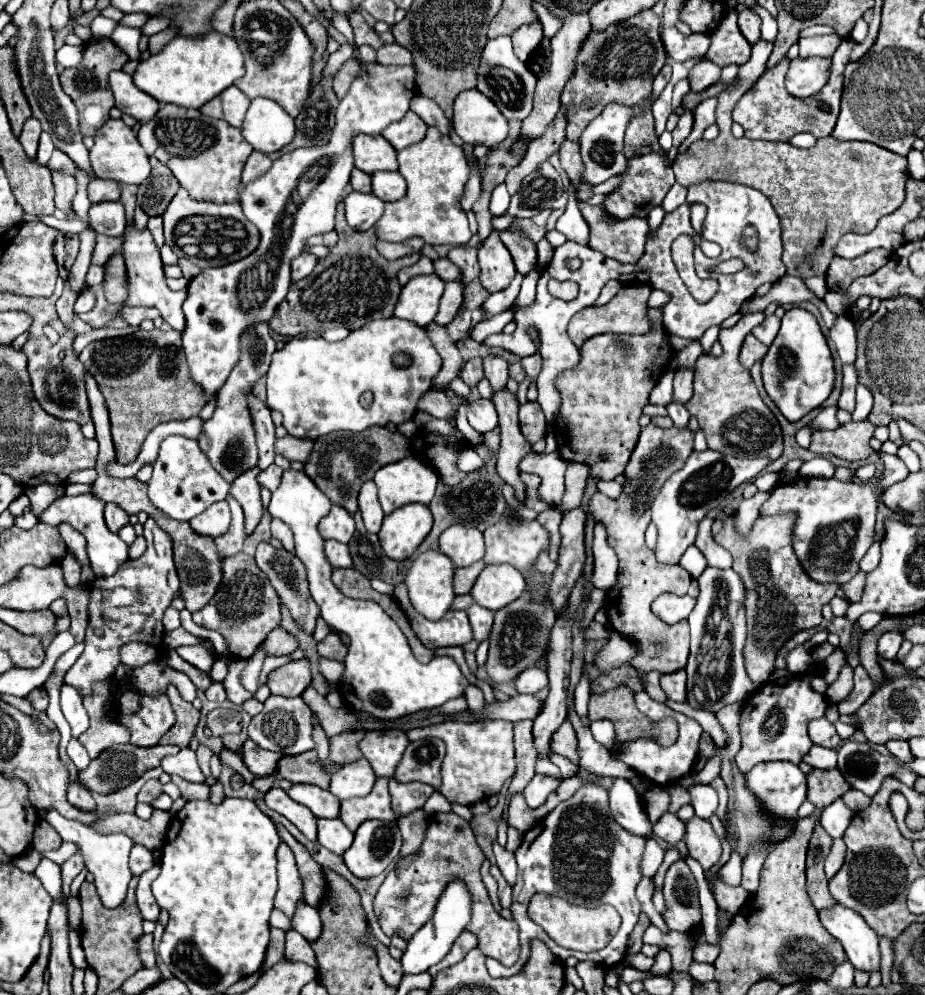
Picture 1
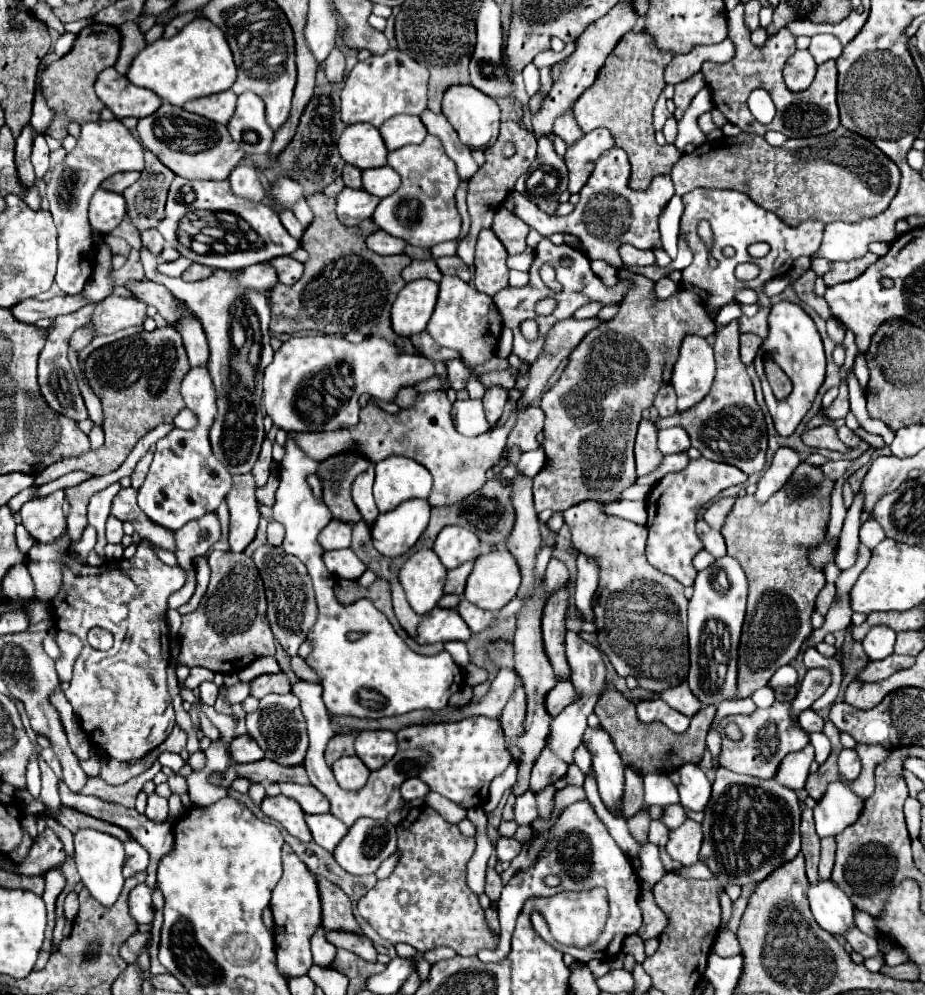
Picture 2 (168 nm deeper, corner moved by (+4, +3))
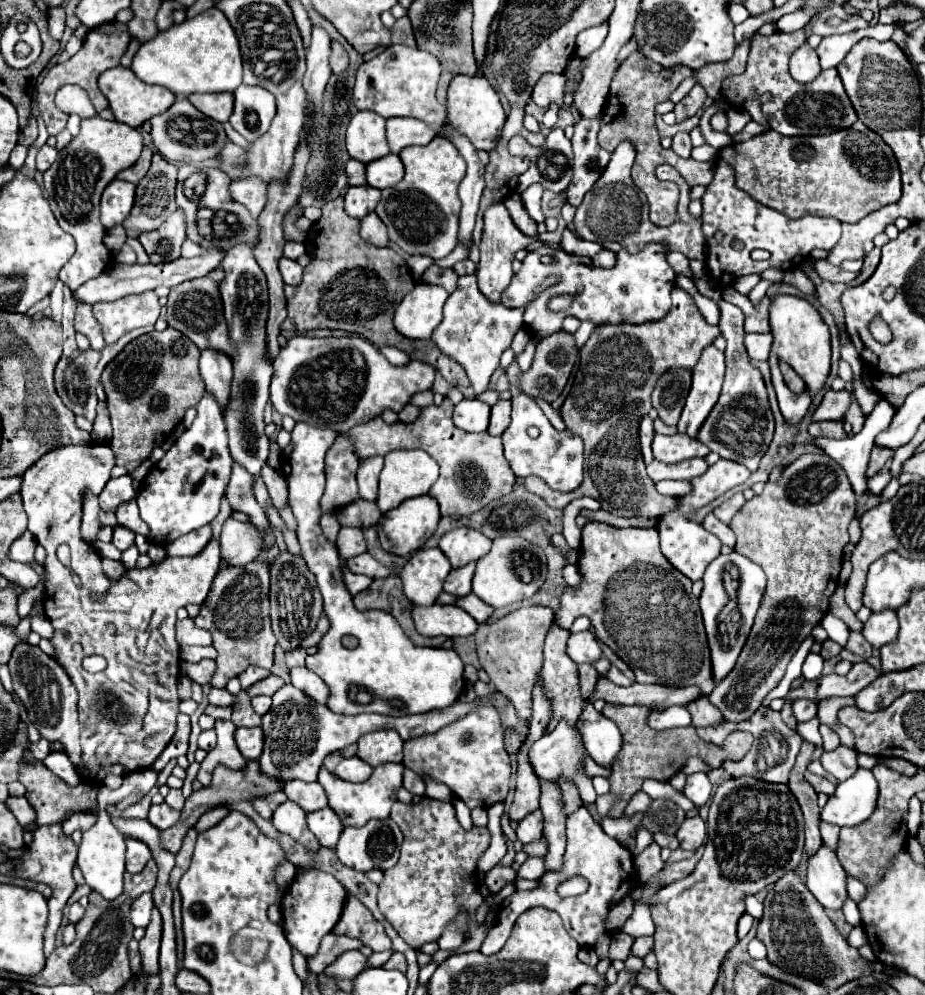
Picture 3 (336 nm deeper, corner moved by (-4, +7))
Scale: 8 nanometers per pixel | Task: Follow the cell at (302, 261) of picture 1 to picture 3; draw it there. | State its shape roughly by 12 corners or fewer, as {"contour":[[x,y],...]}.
{"contour":[[282,257],[280,273],[286,285],[300,285],[302,265]]}

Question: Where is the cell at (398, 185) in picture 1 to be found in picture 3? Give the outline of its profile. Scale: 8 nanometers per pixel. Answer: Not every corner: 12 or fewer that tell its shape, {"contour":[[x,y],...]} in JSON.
{"contour":[[390,153],[366,165],[370,187],[394,187],[404,165]]}

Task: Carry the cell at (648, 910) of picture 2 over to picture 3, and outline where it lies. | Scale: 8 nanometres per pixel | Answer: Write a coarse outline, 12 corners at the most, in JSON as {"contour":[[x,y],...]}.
{"contour":[[638,937],[632,953],[646,957],[652,951],[654,937]]}

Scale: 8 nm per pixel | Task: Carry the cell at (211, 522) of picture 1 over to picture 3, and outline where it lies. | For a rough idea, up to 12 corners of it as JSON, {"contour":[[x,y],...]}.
{"contour":[[212,527],[178,537],[166,547],[172,557],[194,557],[212,539]]}

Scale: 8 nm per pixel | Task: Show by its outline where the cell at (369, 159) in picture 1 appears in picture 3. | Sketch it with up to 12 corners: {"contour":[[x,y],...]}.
{"contour":[[358,111],[346,149],[362,163],[390,153],[384,119]]}

